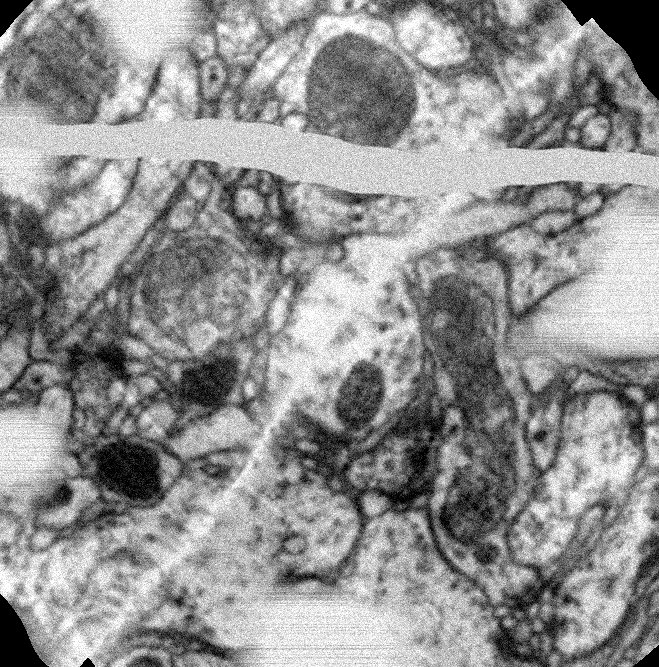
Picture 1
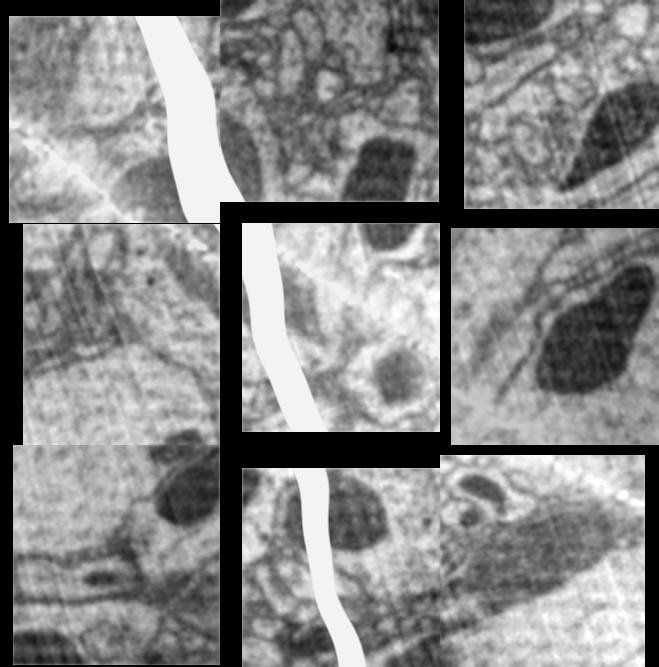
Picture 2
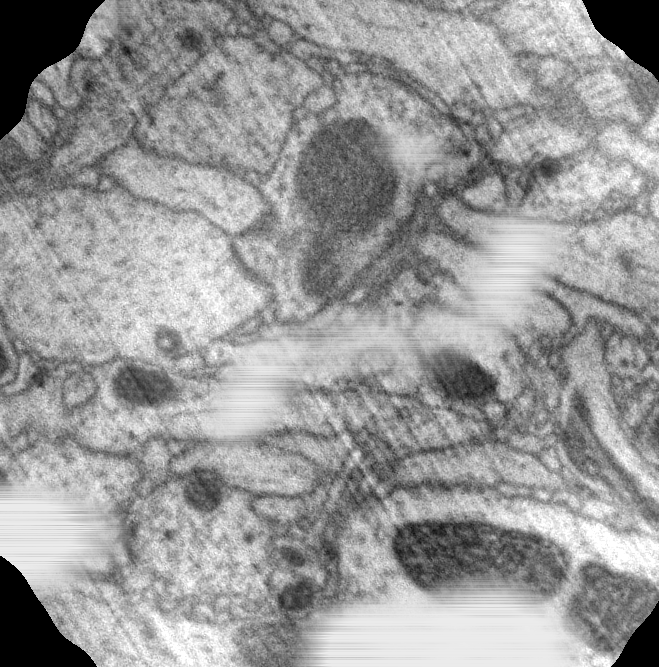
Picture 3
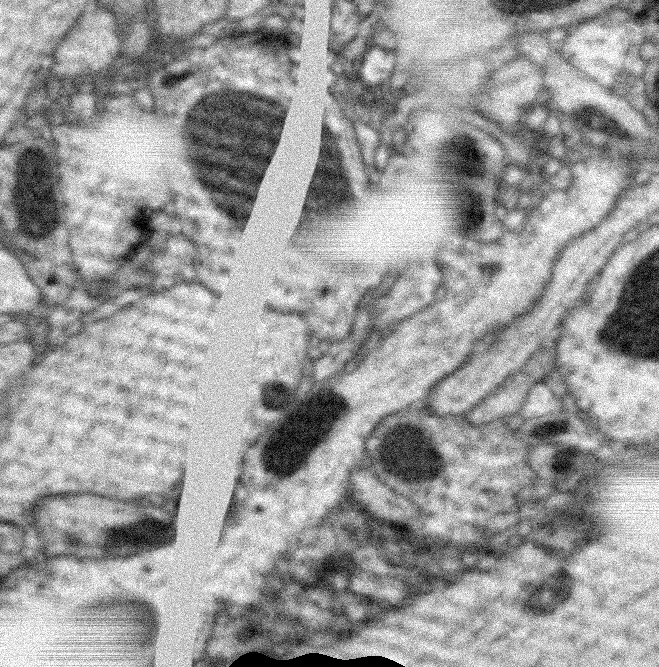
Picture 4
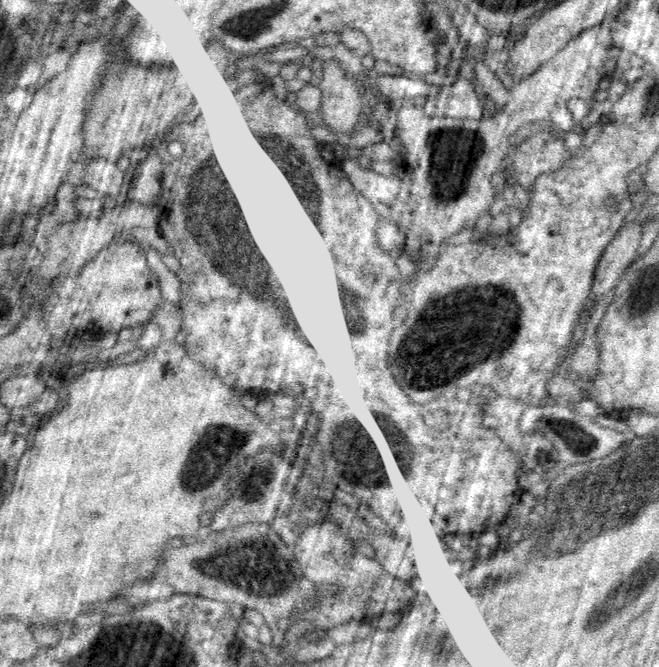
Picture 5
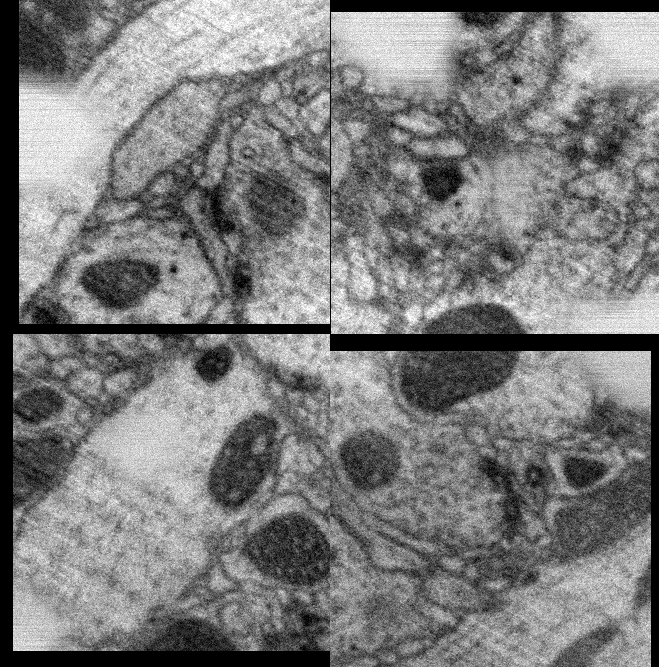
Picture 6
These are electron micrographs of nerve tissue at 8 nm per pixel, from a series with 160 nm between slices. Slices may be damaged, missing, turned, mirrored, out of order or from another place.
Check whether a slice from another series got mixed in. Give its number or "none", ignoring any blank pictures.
1

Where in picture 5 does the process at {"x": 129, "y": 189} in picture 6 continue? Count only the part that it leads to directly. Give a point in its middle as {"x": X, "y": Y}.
{"x": 136, "y": 104}

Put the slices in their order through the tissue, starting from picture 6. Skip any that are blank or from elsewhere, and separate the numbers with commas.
6, 5, 2, 4, 3

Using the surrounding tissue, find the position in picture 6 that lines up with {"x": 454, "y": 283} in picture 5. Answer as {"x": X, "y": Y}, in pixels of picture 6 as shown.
{"x": 446, "y": 310}

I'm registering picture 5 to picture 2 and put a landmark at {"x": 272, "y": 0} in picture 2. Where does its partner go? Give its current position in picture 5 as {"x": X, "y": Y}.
{"x": 302, "y": 8}

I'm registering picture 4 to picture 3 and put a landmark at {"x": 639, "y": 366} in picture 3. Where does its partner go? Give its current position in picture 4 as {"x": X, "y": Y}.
{"x": 616, "y": 55}

